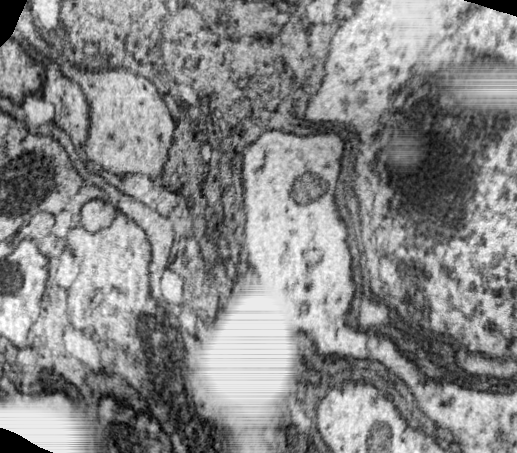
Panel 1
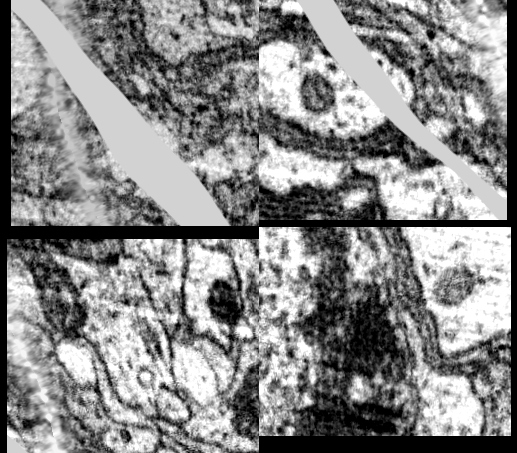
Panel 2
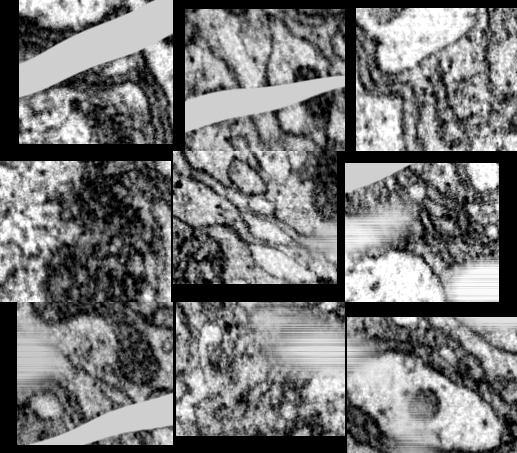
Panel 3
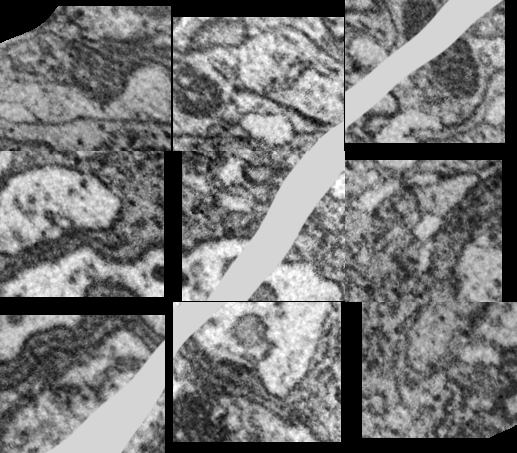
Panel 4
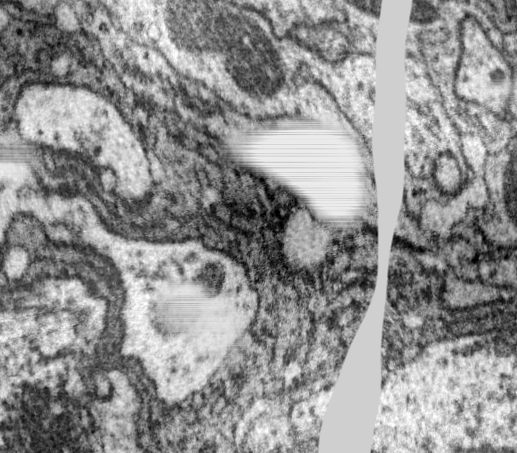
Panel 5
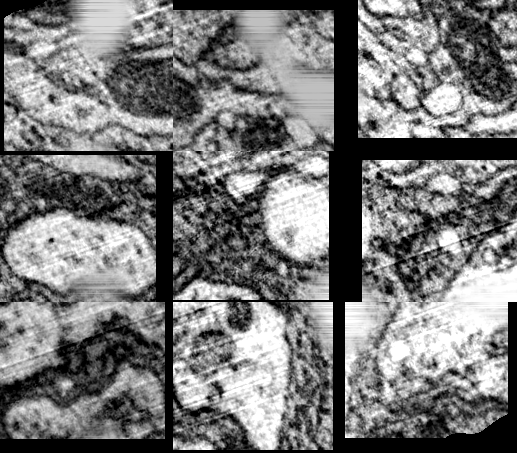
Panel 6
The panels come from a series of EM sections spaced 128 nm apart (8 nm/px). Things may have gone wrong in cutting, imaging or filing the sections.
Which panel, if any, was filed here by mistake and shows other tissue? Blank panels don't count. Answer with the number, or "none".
none

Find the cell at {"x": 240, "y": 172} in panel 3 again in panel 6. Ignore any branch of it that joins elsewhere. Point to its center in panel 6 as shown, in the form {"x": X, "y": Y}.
{"x": 404, "y": 91}

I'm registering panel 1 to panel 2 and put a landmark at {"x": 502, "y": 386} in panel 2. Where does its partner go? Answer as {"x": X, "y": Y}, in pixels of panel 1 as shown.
{"x": 314, "y": 86}

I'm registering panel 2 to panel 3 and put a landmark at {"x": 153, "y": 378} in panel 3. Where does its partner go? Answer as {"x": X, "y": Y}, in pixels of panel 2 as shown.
{"x": 70, "y": 318}

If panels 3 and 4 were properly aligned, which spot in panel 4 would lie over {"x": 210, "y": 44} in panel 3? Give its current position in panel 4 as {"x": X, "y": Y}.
{"x": 258, "y": 26}

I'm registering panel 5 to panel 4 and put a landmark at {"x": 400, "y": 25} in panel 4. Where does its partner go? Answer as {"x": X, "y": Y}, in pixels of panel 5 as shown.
{"x": 511, "y": 142}

